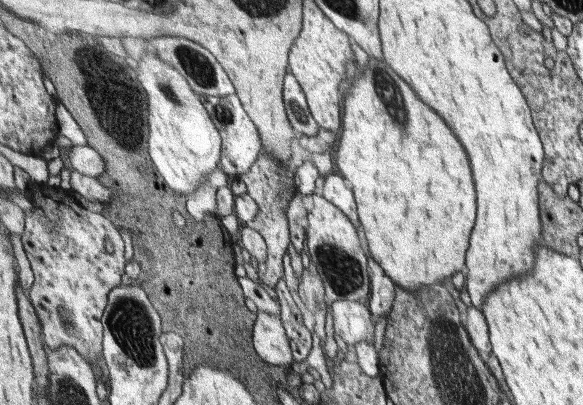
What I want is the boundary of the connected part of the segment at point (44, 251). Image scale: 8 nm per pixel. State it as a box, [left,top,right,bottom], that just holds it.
[23,184,126,367]

